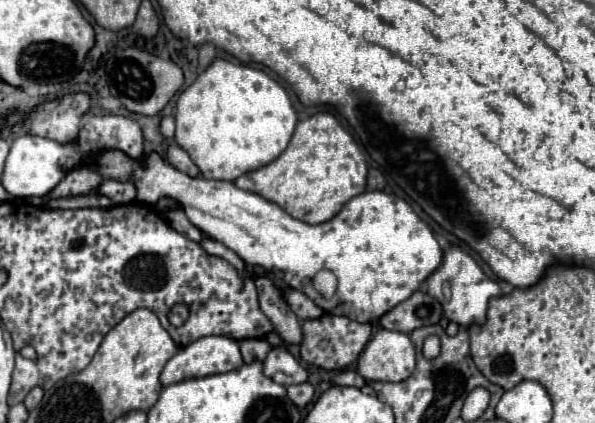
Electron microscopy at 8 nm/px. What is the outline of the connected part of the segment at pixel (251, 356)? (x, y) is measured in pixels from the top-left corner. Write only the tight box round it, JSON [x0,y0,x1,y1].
[239,339,269,363]

